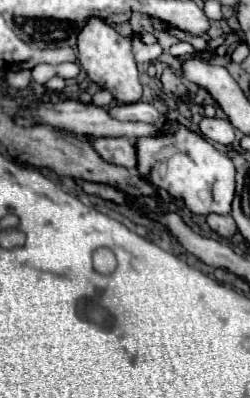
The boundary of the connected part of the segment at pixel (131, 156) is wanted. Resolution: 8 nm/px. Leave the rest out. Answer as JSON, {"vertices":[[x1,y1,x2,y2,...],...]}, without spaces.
{"vertices":[[95,137,93,149,109,163,121,165,121,167,135,167,137,165,137,153,131,139,123,137]]}

